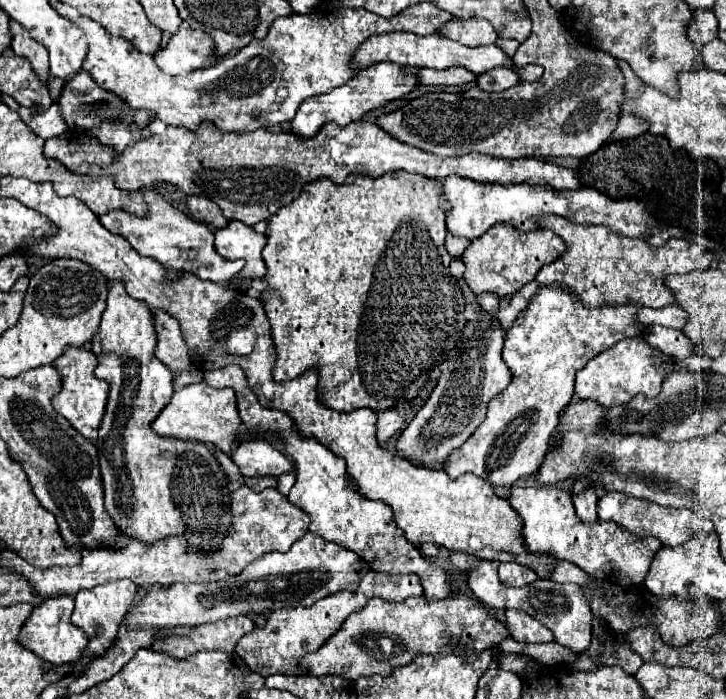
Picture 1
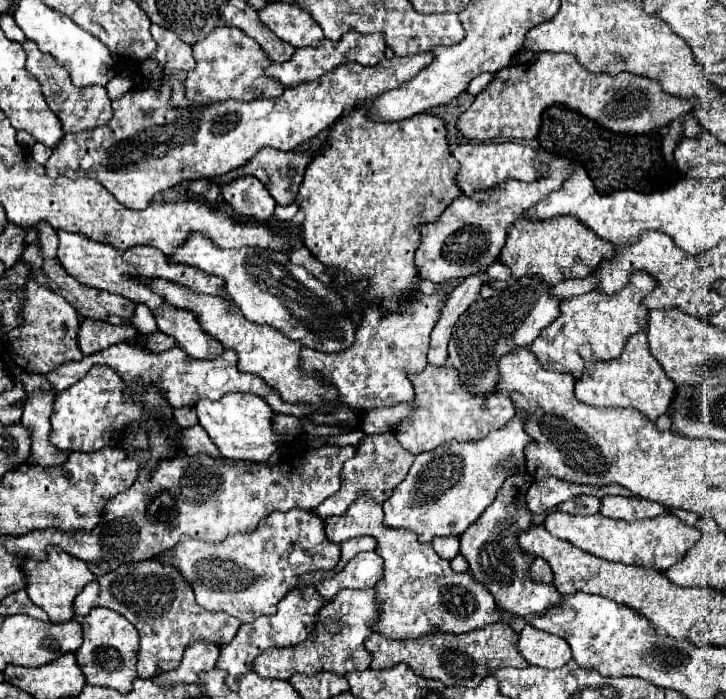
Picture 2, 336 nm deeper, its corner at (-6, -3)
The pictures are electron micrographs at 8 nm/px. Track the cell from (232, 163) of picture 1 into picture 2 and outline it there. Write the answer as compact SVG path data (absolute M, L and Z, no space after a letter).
M261 148L245 166L237 168L237 170L231 170L223 176L211 176L211 178L205 178L207 182L215 182L215 184L225 184L225 182L233 182L235 178L243 178L243 176L255 176L263 182L263 186L269 190L269 194L273 196L273 200L279 204L279 206L289 206L295 202L297 198L297 190L299 190L299 184L301 184L301 178L303 178L303 170L307 168L307 164L313 160L313 154L309 152L281 152L281 150L275 150L275 148Z

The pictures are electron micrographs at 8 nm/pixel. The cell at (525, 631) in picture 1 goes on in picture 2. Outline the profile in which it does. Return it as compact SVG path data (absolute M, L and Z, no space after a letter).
M525 624L521 630L517 650L529 664L543 668L559 668L571 660L571 648L563 638L537 630L531 624Z

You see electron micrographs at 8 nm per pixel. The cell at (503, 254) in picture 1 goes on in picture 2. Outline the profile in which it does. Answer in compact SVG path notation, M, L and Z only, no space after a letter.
M559 216L551 220L525 220L519 218L509 234L507 244L499 254L499 262L505 264L513 278L537 276L547 286L555 286L567 278L587 278L603 258L611 258L613 246L595 236L587 226L583 226L573 216Z

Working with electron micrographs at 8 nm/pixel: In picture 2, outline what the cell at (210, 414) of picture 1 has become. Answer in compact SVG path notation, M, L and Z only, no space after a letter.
M231 392L225 394L221 400L201 398L195 404L195 410L199 416L199 424L203 426L203 430L209 434L209 438L215 442L215 446L225 458L265 462L279 448L277 436L273 434L271 428L273 410L269 408L267 402L263 402L263 398L255 394Z

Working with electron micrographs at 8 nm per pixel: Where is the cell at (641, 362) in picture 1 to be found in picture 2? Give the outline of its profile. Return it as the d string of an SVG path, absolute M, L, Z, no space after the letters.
M645 332L633 334L625 344L623 354L609 362L595 362L591 358L591 350L587 350L585 346L583 346L583 350L579 350L579 354L587 356L589 368L587 368L587 374L575 382L577 400L591 404L591 406L635 408L641 414L645 414L651 422L655 422L659 416L663 416L667 412L671 394L675 394L675 382L671 382L671 378L667 378L661 364L653 358Z

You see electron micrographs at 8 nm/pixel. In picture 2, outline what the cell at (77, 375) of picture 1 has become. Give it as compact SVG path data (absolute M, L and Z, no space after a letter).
M97 364L77 384L57 392L51 414L51 442L71 452L95 452L105 446L119 446L119 426L131 422L135 414L139 410L123 398L123 380L111 368Z

